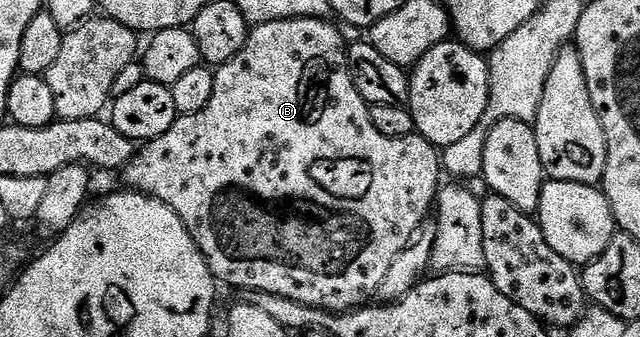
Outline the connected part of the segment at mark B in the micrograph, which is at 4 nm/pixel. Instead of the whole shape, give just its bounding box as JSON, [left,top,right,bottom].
[121,18,441,313]

